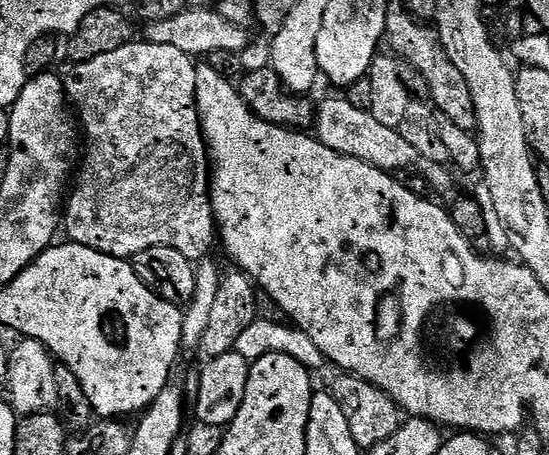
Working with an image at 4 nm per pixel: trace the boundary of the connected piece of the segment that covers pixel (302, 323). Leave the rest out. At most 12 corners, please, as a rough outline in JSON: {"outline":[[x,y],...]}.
{"outline":[[197,64],[220,243],[402,413],[497,428],[429,368],[452,215]]}

